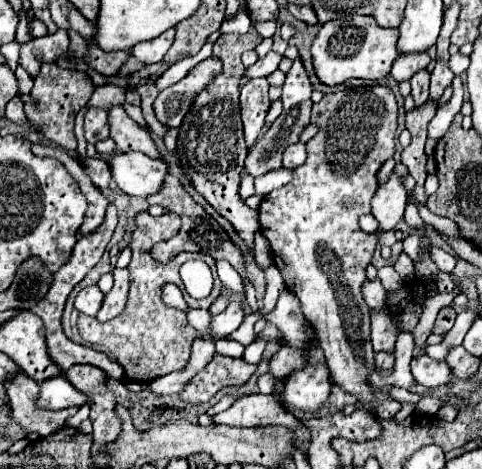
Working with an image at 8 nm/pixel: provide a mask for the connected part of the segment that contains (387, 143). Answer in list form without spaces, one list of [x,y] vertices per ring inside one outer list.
[[[388,86],[344,88],[334,94],[324,94],[322,102],[312,106],[312,122],[320,132],[306,144],[306,164],[294,170],[294,180],[290,184],[264,196],[258,210],[260,230],[270,240],[274,264],[282,272],[288,290],[298,296],[306,320],[310,320],[316,330],[332,380],[360,402],[370,402],[374,398],[374,392],[366,382],[366,376],[376,368],[370,344],[370,308],[362,298],[362,286],[366,282],[366,266],[372,262],[378,240],[360,230],[358,218],[370,214],[370,200],[378,188],[376,174],[380,166],[394,156],[396,116],[396,98]]]

